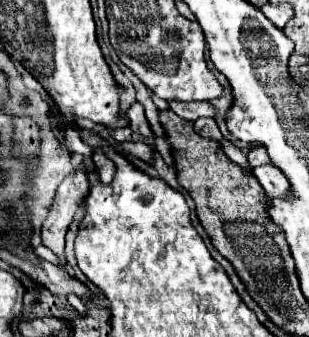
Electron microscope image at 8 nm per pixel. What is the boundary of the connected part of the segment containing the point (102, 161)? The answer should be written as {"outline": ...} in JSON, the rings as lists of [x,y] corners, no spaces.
{"outline":[[[96,148],[94,154],[92,154],[92,160],[94,160],[94,166],[98,168],[98,174],[100,174],[100,180],[104,184],[110,184],[112,178],[114,178],[114,162],[100,150]]]}

